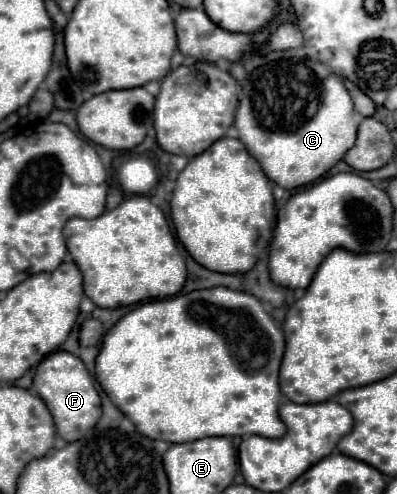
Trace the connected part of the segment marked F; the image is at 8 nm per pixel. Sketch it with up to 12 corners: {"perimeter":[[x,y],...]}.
{"perimeter":[[53,352],[33,376],[61,438],[75,442],[101,416],[81,358]]}

